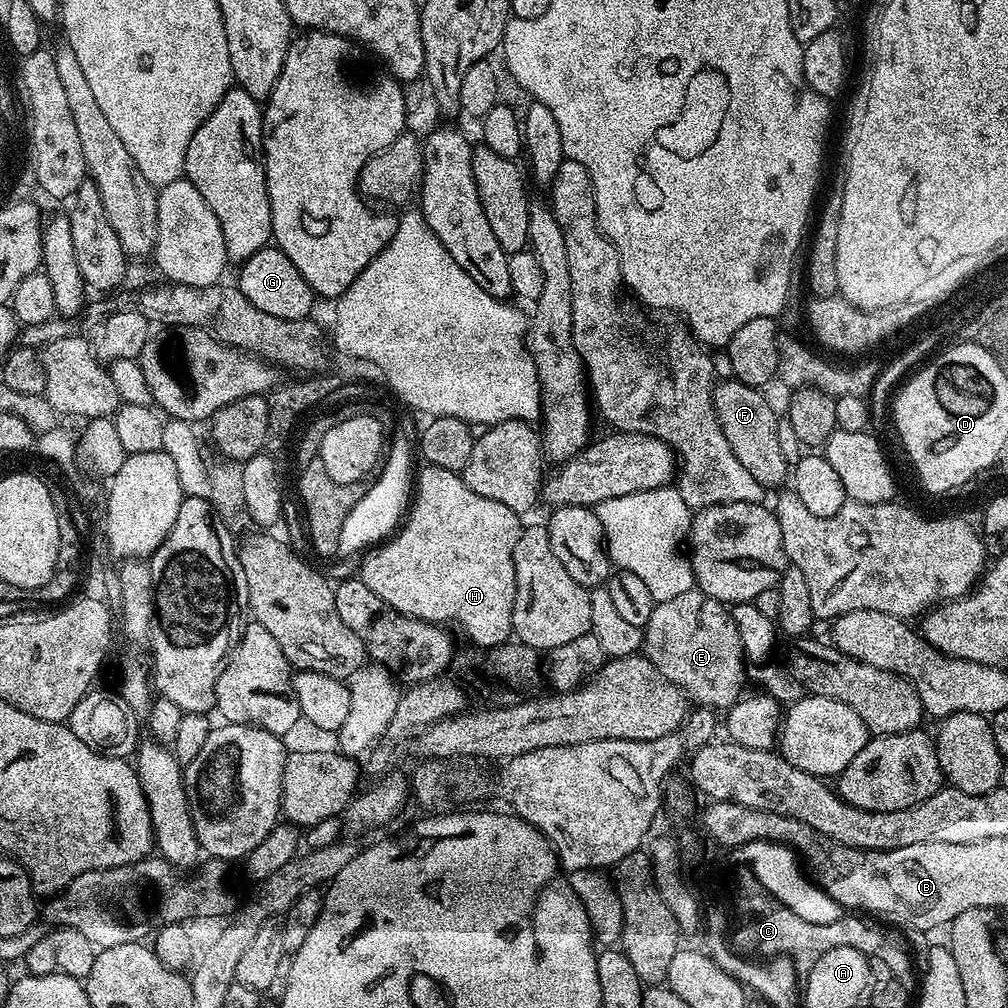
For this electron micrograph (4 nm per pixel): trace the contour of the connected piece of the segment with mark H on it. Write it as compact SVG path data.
M433 464L421 469L414 480L414 499L402 527L391 539L373 547L363 557L364 565L358 572L358 578L370 586L370 590L374 590L382 602L394 606L394 610L402 614L441 626L457 624L468 635L469 642L477 644L477 649L505 644L513 635L516 589L514 546L518 546L521 517L510 510L510 506L494 502L494 498L474 494L474 490L466 486L461 473L442 470L442 466Z

